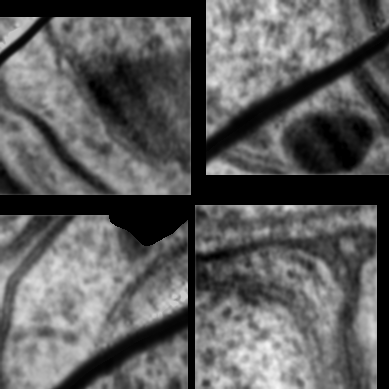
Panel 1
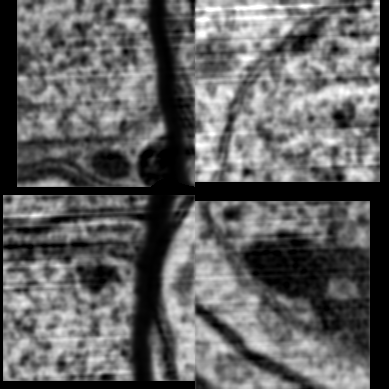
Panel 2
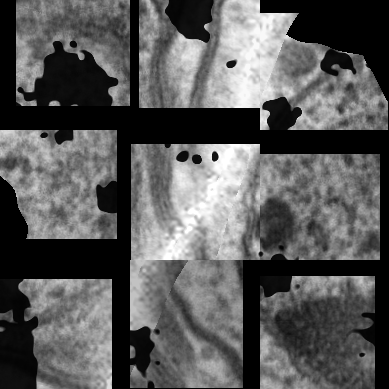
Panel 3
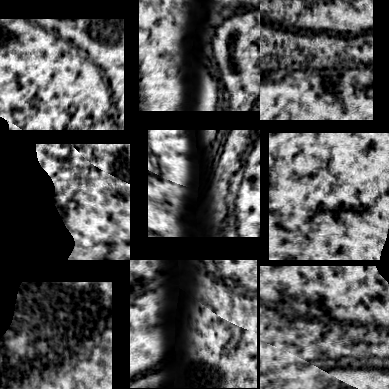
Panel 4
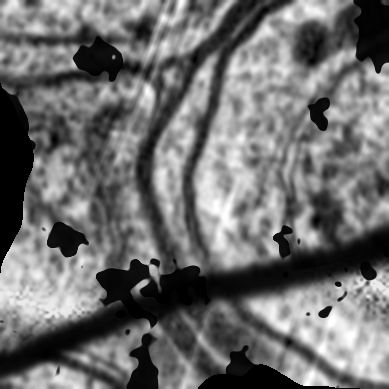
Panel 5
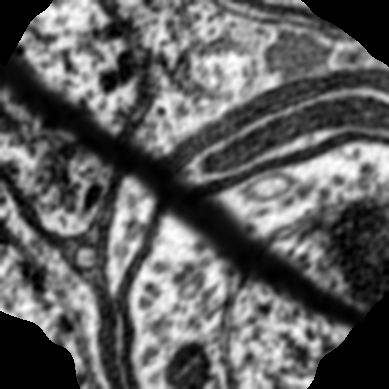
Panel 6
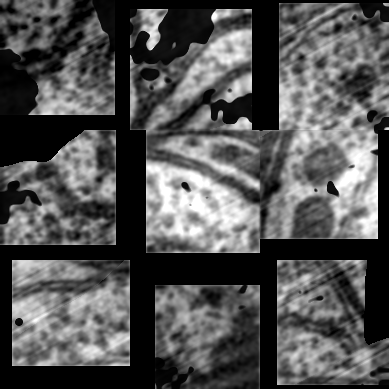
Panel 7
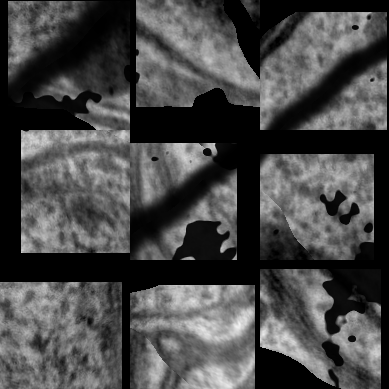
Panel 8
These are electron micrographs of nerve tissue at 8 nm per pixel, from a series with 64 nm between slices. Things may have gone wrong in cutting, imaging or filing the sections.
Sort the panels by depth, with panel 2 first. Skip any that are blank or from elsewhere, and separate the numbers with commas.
2, 8, 1, 3, 4, 6, 5, 7

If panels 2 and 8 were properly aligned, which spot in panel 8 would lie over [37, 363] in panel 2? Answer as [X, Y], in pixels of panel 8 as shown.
[13, 340]

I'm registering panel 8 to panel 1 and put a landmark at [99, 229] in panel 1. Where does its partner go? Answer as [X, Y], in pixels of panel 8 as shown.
[313, 55]

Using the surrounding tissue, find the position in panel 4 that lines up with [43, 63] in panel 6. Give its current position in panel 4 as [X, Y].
[376, 240]

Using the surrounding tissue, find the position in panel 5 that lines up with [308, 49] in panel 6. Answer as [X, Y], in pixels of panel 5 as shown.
[164, 373]

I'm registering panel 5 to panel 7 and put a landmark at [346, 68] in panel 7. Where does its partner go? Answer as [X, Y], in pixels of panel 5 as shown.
[348, 174]

